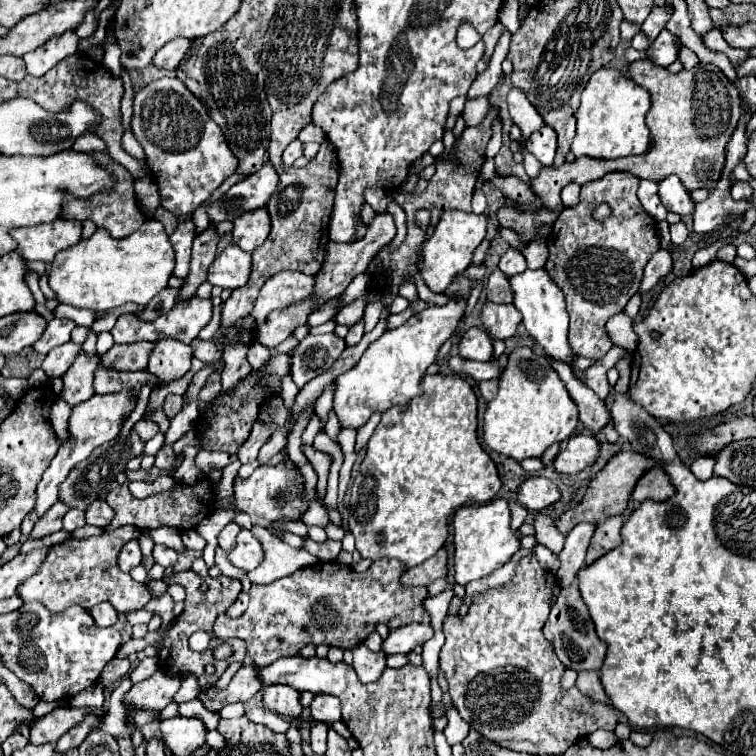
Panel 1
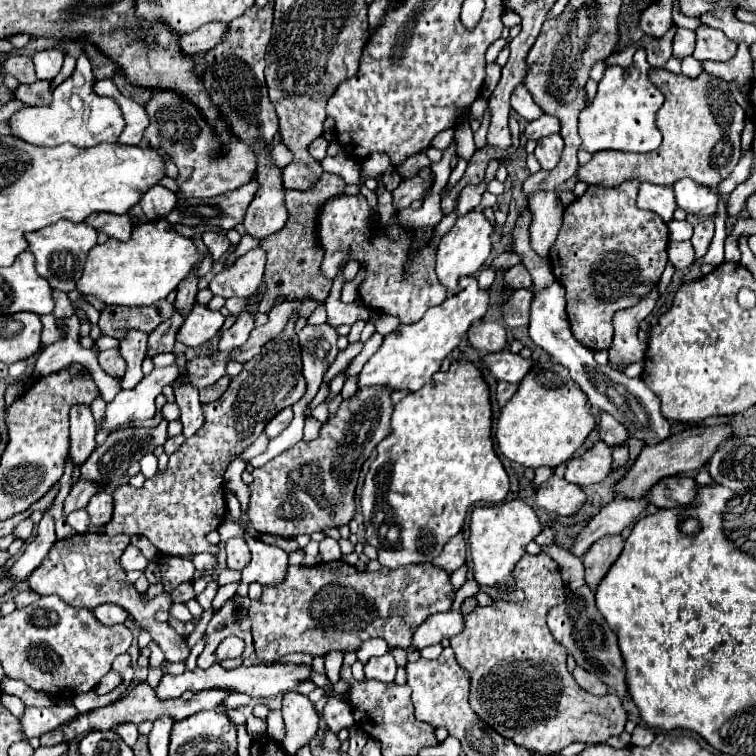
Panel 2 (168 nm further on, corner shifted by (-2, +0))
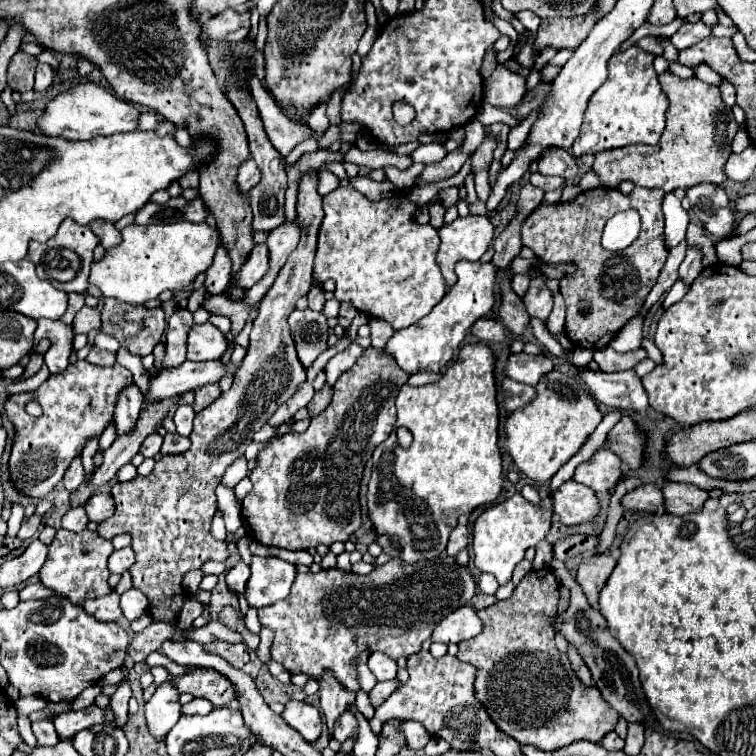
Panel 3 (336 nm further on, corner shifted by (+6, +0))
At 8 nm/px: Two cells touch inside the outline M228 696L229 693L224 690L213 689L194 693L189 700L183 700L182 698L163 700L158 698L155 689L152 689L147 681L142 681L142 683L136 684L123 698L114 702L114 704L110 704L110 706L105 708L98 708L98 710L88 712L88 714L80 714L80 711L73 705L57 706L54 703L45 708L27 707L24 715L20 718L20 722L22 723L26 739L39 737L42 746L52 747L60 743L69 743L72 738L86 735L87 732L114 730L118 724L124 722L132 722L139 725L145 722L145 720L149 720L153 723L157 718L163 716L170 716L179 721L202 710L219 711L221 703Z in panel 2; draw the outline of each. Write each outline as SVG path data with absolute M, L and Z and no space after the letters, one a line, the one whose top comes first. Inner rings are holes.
M142 681L142 683L136 684L136 686L134 686L128 694L124 695L123 698L114 702L114 704L110 704L110 706L106 706L105 708L98 708L98 710L88 712L88 714L80 714L71 724L59 726L59 729L52 730L51 732L39 736L39 739L42 746L52 747L60 743L69 743L72 738L86 735L87 732L114 730L118 724L124 722L132 722L133 724L139 725L145 722L145 720L149 720L153 723L157 718L163 716L170 716L177 721L184 720L184 718L188 718L191 714L196 714L196 712L202 710L219 711L221 703L223 703L223 700L228 696L229 693L224 690L213 689L194 693L189 700L183 700L182 698L163 700L158 698L155 689L152 689L147 681Z
M55 703L45 708L27 707L24 715L20 718L24 729L24 735L26 739L33 737L39 737L43 734L51 732L52 730L59 729L59 726L69 725L72 721L80 716L80 711L76 709L76 706L62 705L57 706Z

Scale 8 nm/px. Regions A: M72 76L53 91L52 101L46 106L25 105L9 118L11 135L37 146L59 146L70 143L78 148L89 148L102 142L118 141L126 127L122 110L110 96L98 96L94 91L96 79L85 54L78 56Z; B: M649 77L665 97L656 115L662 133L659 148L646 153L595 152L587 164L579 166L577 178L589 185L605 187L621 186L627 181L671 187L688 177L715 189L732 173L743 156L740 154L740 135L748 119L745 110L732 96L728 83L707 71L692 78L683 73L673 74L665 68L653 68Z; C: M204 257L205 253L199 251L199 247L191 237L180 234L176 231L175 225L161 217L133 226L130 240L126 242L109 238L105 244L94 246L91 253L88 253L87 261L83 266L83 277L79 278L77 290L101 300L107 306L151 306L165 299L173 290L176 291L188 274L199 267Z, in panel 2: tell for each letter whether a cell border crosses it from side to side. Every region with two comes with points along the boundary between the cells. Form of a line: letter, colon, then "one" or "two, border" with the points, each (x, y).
A: one
B: one
C: one

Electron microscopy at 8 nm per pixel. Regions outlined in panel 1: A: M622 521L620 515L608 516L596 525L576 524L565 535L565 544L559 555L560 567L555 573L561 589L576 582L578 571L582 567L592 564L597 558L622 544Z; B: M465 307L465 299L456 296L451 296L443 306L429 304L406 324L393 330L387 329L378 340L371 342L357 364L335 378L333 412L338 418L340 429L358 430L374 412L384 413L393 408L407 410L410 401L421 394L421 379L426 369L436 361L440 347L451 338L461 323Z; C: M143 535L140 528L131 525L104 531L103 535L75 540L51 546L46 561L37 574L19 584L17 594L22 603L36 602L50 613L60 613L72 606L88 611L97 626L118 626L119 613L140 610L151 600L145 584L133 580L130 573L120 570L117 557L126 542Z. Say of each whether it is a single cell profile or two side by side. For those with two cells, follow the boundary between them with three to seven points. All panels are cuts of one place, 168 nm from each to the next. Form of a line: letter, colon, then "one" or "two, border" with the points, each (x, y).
A: two, border (595, 525), (588, 543), (584, 559), (585, 564)
B: one
C: two, border (88, 610), (100, 601), (107, 601), (118, 613)

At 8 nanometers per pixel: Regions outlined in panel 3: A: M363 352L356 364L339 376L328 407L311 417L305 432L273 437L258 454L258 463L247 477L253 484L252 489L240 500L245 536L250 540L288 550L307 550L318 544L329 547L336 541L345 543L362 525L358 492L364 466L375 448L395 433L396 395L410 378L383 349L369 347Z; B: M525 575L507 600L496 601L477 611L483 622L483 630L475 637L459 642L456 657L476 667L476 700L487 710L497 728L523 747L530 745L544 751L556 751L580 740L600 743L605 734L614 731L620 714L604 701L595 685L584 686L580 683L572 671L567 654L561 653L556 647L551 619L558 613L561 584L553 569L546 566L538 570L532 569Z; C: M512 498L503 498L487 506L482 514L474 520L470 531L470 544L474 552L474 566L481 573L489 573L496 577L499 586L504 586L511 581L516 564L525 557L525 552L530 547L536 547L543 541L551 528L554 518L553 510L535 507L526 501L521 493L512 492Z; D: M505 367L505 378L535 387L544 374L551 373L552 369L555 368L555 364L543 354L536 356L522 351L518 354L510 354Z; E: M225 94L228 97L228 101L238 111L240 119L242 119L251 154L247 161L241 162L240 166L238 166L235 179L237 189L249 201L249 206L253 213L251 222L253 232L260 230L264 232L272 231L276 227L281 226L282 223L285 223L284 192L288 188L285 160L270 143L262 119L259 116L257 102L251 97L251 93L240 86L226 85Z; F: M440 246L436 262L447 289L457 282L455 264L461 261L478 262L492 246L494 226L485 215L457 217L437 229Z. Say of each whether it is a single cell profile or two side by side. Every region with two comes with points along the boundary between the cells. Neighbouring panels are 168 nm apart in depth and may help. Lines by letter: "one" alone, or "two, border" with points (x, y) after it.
A: one
B: one
C: one
D: one
E: two, border (251, 156), (260, 172), (260, 179), (245, 195)
F: one

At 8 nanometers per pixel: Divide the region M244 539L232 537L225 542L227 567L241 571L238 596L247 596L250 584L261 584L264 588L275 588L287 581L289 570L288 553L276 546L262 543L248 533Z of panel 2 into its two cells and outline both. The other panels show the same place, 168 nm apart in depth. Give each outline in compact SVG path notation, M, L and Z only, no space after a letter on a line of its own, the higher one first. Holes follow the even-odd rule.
M244 534L251 552L251 562L241 570L238 596L247 596L250 584L261 584L264 588L275 588L287 581L289 570L288 553L276 546L262 543L257 538Z
M232 537L225 542L225 549L230 570L241 571L251 562L251 552L245 539Z

